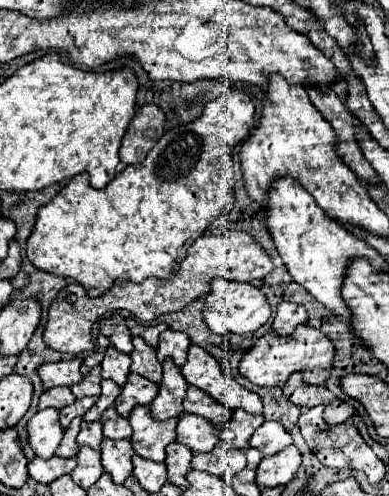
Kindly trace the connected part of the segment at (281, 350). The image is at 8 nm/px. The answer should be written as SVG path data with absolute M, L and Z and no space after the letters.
M301 324L289 336L279 336L275 330L269 330L265 336L261 336L241 358L239 372L257 386L283 386L297 370L305 372L303 380L307 384L325 384L333 372L333 356L335 346L331 344L331 338L309 324Z

